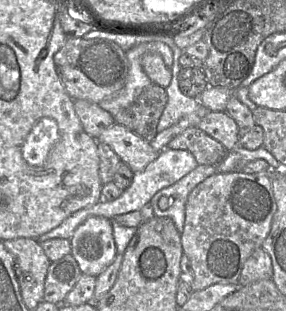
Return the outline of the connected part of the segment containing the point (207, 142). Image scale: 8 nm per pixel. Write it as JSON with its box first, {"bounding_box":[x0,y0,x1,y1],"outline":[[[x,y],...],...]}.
{"bounding_box":[168,127,228,166],"outline":[[[190,127],[168,143],[173,150],[187,150],[196,159],[198,165],[216,166],[228,153],[225,147],[200,130]]]}

